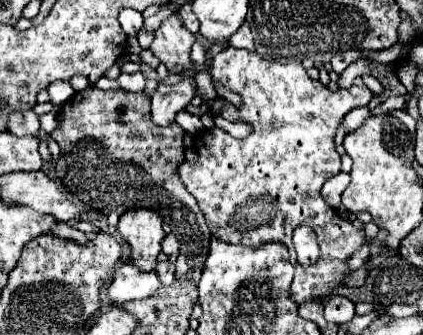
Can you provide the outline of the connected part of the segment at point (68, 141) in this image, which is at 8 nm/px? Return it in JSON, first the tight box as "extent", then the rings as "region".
{"extent":[50,85,212,283],"region":[[[90,85],[70,99],[70,115],[58,119],[58,127],[50,133],[50,137],[60,145],[64,153],[68,153],[64,155],[66,167],[56,167],[56,173],[70,193],[74,193],[90,209],[98,209],[102,213],[118,211],[122,215],[128,209],[136,209],[136,205],[160,211],[160,215],[180,241],[176,281],[198,283],[208,257],[212,235],[208,231],[206,219],[202,217],[202,211],[198,209],[198,203],[178,177],[178,167],[184,163],[184,129],[178,123],[168,125],[166,129],[158,129],[158,125],[154,125],[150,117],[150,99],[144,93],[104,91]]]}

